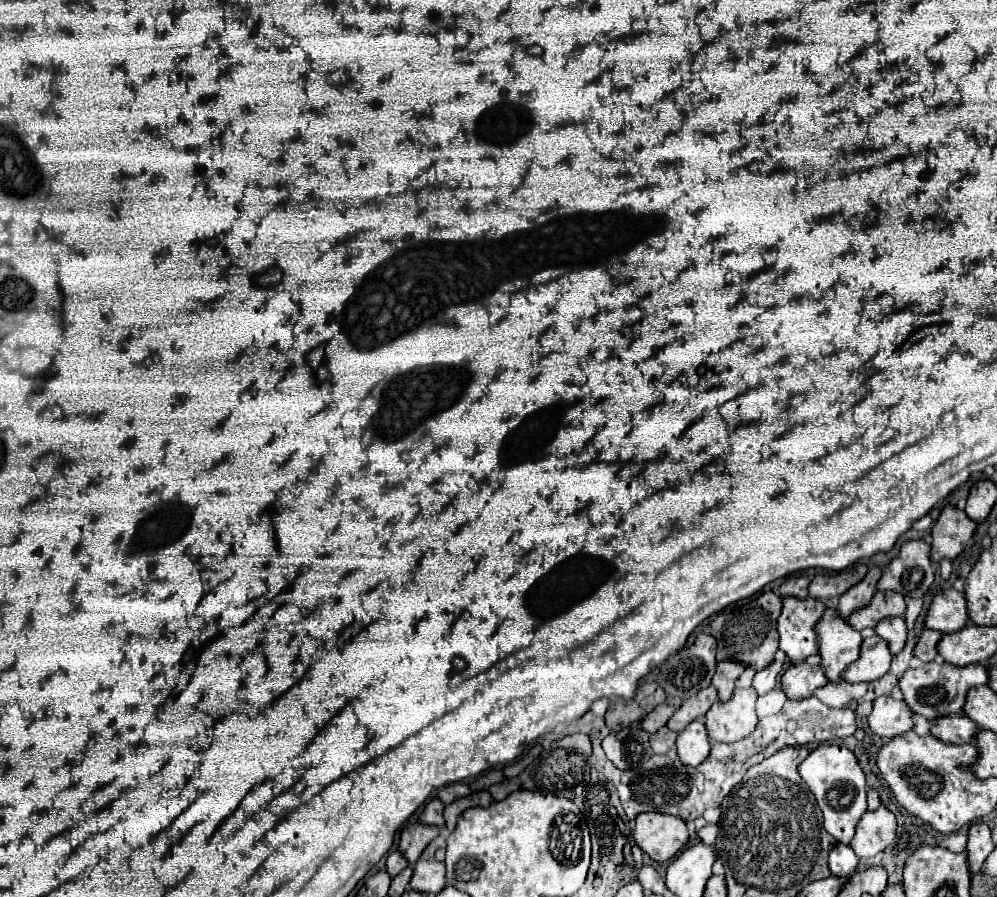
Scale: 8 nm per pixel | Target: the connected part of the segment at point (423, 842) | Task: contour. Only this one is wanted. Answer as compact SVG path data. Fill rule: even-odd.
M407 824L401 830L401 840L399 840L399 852L405 856L405 860L409 862L409 866L413 866L417 862L417 858L421 856L421 852L425 850L425 846L439 836L437 826L425 826L425 824Z

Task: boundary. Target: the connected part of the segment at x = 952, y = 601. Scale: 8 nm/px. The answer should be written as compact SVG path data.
M949 588L933 598L925 618L925 628L951 634L961 630L967 622L969 622L969 614L967 614L967 600L963 592Z

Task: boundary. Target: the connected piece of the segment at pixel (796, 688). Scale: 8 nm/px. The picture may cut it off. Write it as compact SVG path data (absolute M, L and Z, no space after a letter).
M807 662L793 664L785 670L781 678L783 692L789 700L803 700L813 694L813 690L825 686L829 680L825 678L825 672L821 666L811 666Z

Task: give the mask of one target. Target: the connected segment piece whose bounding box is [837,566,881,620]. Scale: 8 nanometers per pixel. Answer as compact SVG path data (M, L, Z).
M871 566L867 576L857 584L853 586L851 590L847 590L841 598L839 598L839 604L837 604L837 612L843 620L849 618L851 612L867 606L875 594L875 586L877 586L877 580L881 578L881 568L879 566Z

